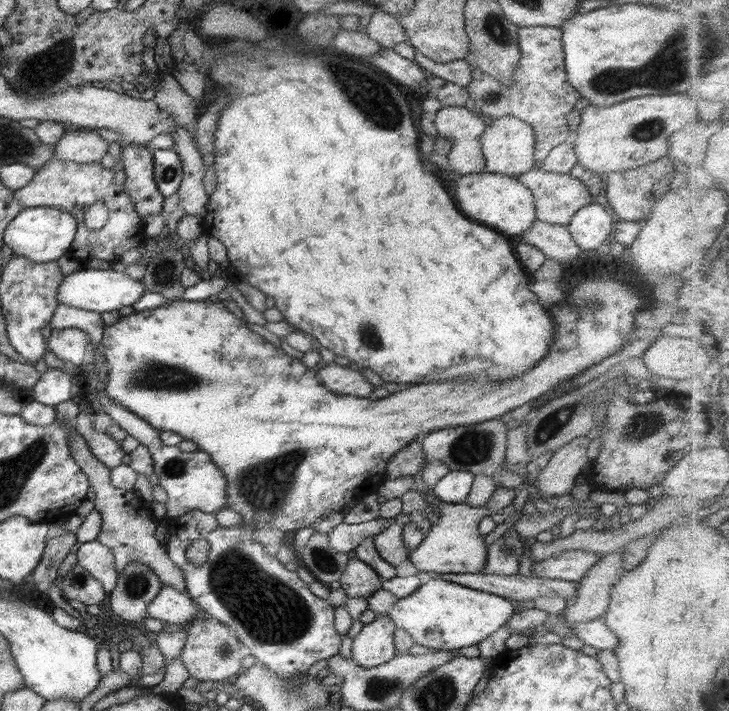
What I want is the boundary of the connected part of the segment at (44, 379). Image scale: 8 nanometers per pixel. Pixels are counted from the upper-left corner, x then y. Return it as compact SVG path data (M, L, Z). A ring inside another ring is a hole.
M47 368L40 374L38 381L33 385L28 400L41 402L45 406L55 406L59 402L71 400L75 397L74 383L71 378L61 372L59 368Z

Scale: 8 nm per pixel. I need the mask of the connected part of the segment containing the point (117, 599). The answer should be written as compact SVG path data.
M129 562L116 585L108 593L110 609L123 621L139 622L147 615L147 605L159 593L161 581L141 562Z

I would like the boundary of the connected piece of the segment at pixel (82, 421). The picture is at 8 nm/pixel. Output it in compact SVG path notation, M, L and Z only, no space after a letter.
M79 404L79 412L75 418L74 425L77 434L81 435L89 447L91 454L99 462L103 463L108 469L115 468L121 464L124 452L122 447L119 447L117 441L111 439L108 435L95 432L91 427L92 423L89 419L89 409Z

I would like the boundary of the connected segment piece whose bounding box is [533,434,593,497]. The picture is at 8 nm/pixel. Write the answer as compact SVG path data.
M592 435L574 438L551 454L533 484L539 494L551 497L570 493L576 477L585 473L590 462L586 456L586 449Z

